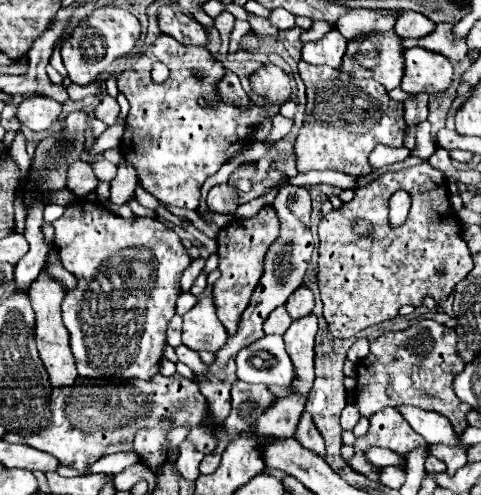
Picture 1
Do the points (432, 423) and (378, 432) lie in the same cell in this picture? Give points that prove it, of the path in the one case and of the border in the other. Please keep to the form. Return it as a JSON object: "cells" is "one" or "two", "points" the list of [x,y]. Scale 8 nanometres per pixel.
{"cells":"two","points":[[397,408],[398,412],[404,417],[404,420],[429,445]]}

